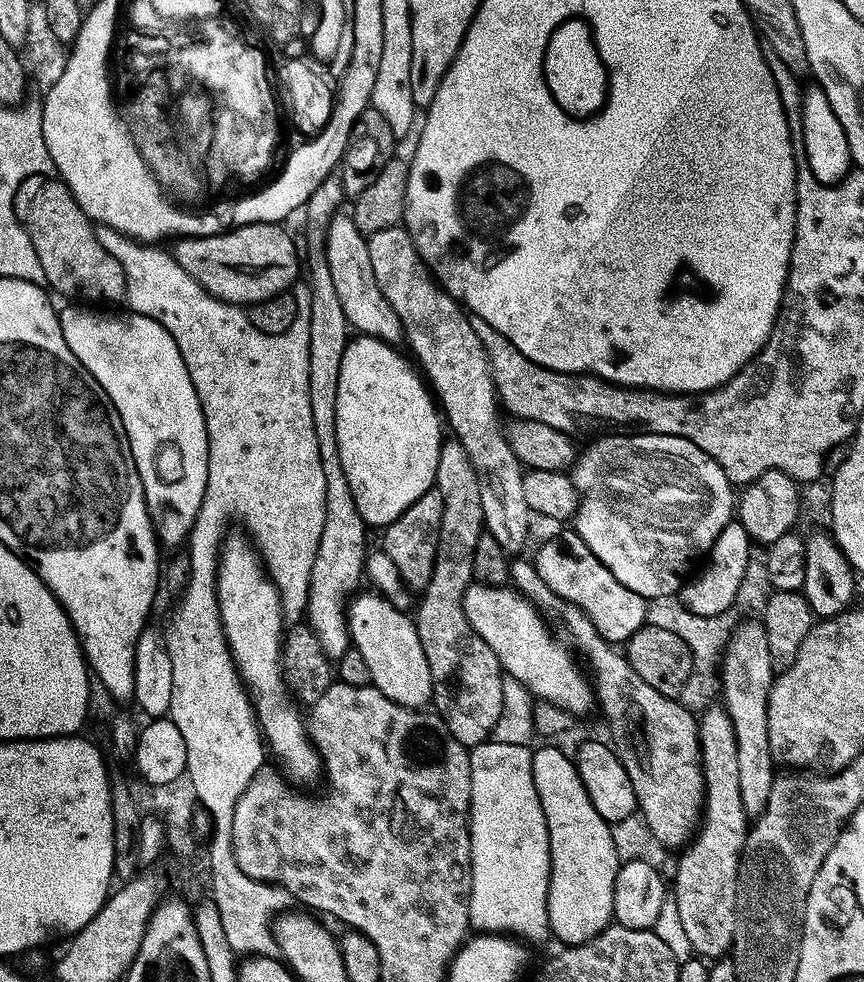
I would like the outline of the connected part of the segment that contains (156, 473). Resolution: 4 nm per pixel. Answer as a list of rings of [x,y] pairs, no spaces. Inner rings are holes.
[[[84,306],[68,307],[72,308],[61,307],[58,312],[62,338],[66,338],[74,358],[96,379],[97,386],[122,418],[144,491],[146,514],[152,519],[157,541],[163,547],[164,544],[168,548],[179,544],[181,547],[192,531],[208,485],[208,431],[194,382],[190,382],[190,370],[186,370],[172,335],[154,318],[135,314],[107,316],[104,312],[87,312]]]

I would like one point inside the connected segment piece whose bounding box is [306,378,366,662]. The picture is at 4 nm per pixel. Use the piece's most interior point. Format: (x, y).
(341, 560)

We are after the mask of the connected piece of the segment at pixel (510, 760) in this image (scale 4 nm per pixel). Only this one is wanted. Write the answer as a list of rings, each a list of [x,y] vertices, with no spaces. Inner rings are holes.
[[[489,739],[483,744],[477,744],[471,749],[468,761],[470,762],[470,790],[472,791],[472,802],[470,805],[470,815],[466,821],[468,825],[468,837],[470,838],[470,846],[472,847],[472,870],[470,873],[470,879],[472,881],[472,890],[468,894],[468,909],[466,911],[466,917],[470,923],[476,927],[476,930],[483,930],[488,934],[511,934],[516,938],[524,938],[520,936],[533,936],[534,939],[540,940],[549,931],[550,925],[548,923],[548,883],[552,877],[552,851],[550,850],[550,838],[548,837],[548,819],[546,814],[542,810],[542,802],[538,798],[538,790],[534,784],[534,776],[532,774],[532,753],[533,749],[528,744],[500,744],[494,739]]]

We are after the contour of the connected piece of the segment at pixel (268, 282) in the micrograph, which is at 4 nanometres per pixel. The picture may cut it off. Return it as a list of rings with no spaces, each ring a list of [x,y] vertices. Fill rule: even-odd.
[[[247,224],[216,236],[185,236],[175,241],[176,264],[211,296],[237,306],[251,306],[289,291],[300,272],[296,244],[280,224]]]

